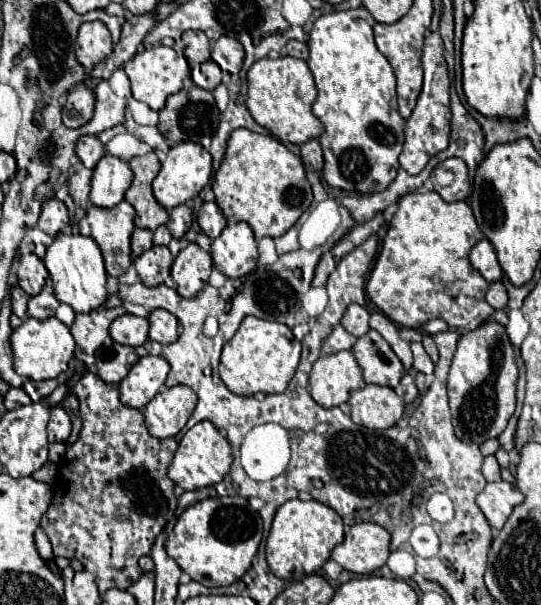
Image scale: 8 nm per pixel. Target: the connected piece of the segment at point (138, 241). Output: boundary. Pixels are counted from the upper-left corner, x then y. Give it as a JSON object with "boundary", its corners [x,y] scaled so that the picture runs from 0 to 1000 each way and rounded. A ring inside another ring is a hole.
{"boundary":[[[251,377],[248,383],[244,383],[244,430],[248,426],[255,426],[262,417],[270,417],[270,413],[277,413],[281,410],[281,383],[277,380],[259,380],[259,377]]]}

